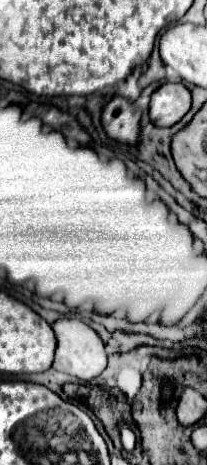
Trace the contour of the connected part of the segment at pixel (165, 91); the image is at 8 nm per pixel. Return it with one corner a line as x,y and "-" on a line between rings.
164,83
152,93
150,119
158,127
170,127
190,111
190,105
190,91
182,83

